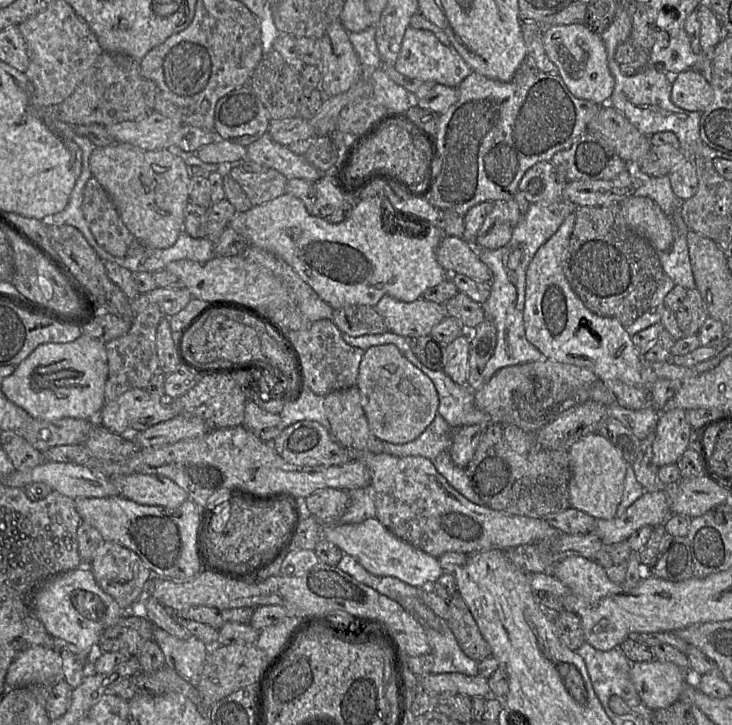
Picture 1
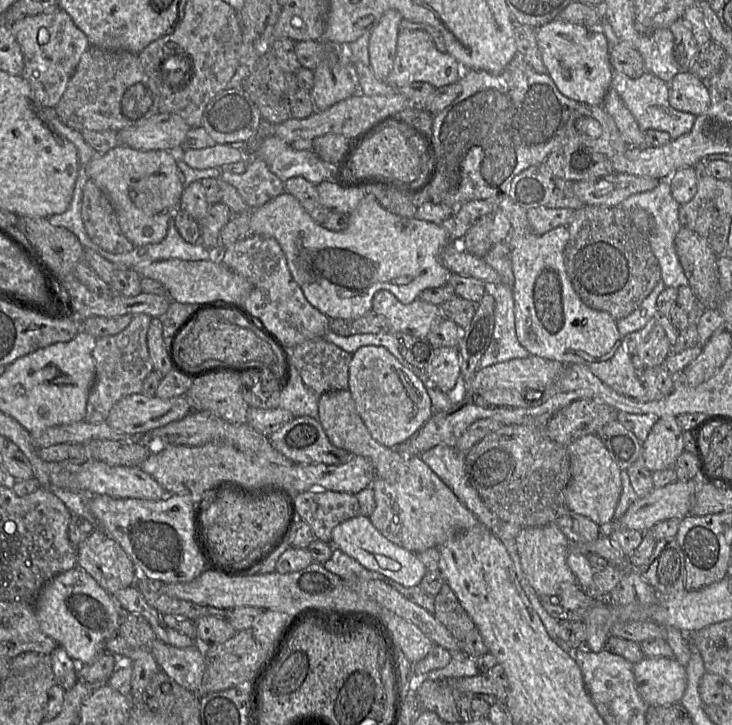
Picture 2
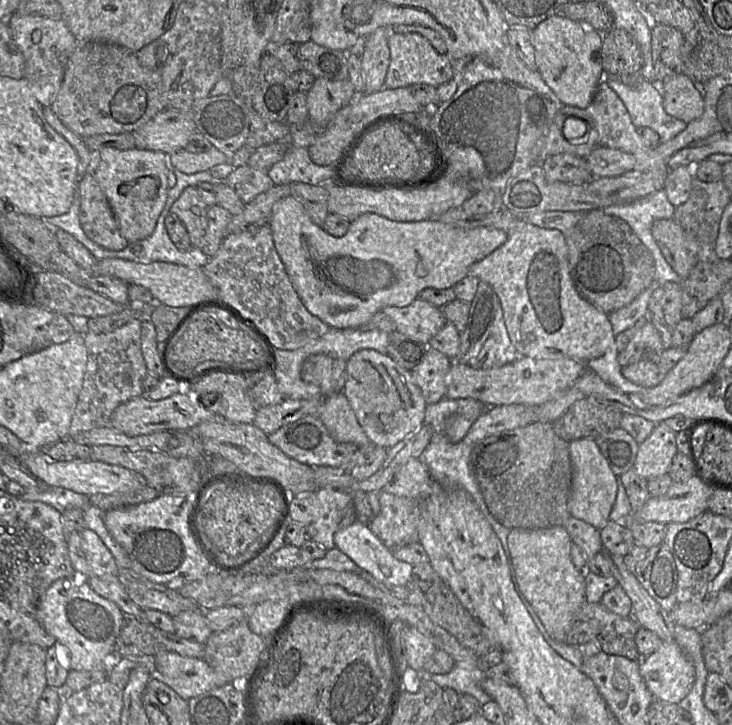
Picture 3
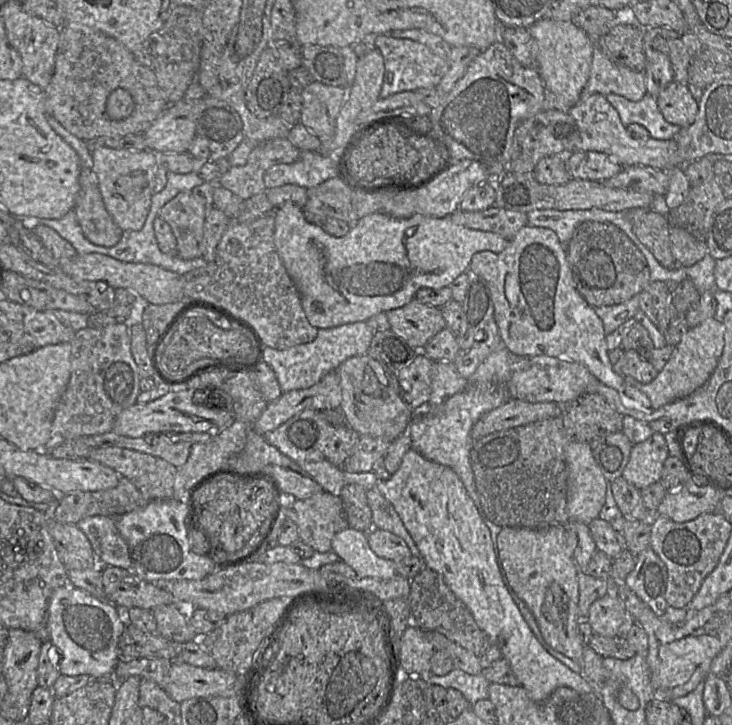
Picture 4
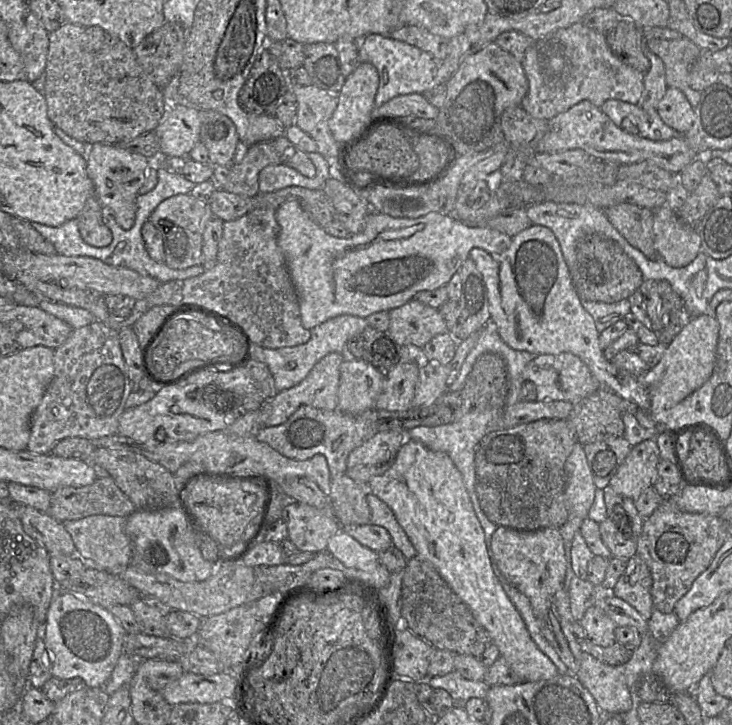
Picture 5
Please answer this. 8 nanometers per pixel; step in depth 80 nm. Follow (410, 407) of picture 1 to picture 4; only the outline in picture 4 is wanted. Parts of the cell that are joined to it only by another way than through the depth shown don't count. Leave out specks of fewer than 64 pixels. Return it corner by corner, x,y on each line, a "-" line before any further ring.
367,354
353,356
345,360
338,368
341,387
341,405
346,424
361,436
370,435
392,442
403,433
414,418
415,412
410,409
402,397
402,391
397,378
397,371
391,370
385,364

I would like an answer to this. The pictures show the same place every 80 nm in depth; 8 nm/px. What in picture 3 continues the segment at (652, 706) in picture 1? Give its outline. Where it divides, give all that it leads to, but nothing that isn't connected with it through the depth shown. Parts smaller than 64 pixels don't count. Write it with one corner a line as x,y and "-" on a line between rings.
663,642
653,654
642,657
640,674
658,701
678,704
691,691
695,669
676,642

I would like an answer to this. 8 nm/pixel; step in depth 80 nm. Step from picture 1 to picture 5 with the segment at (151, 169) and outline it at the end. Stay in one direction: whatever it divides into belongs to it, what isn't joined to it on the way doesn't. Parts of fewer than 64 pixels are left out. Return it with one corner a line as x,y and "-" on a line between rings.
94,143
88,146
86,162
86,171
94,183
98,201
106,213
114,217
119,226
129,230
135,223
139,189
145,183
152,161
141,154
120,148
116,144

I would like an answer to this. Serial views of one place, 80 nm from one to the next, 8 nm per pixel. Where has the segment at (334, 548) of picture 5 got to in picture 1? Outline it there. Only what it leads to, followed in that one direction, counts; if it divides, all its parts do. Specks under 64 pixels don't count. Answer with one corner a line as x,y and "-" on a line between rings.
376,517
354,524
324,524
322,538
336,545
344,554
355,558
369,573
380,577
395,577
414,587
429,588
445,572
438,558
399,539

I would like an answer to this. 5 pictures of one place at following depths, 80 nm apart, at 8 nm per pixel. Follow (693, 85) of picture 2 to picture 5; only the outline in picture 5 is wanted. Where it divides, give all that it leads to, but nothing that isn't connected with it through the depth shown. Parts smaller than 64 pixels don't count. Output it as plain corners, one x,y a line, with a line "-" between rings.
668,87
657,106
662,121
679,135
685,134
692,126
695,118
694,107
691,106
682,90

